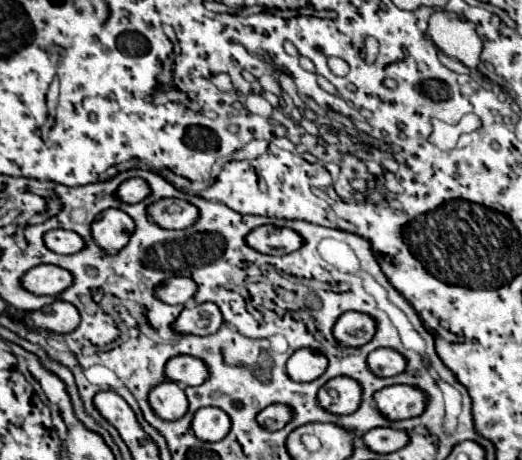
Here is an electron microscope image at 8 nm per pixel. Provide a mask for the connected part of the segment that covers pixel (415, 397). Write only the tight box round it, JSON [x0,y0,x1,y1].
[375,385,429,421]

